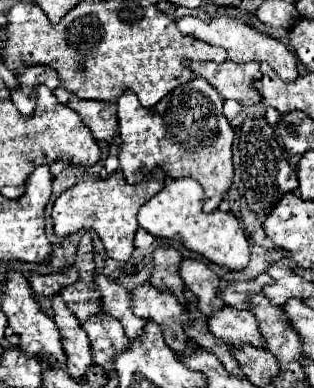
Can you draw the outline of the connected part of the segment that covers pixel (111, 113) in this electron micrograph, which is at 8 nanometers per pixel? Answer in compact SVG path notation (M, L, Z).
M59 86L55 90L55 96L59 102L73 108L83 118L83 122L89 126L95 140L113 142L113 138L117 136L117 130L119 130L117 104L97 102L97 100L81 100L75 94L67 92L63 86Z

